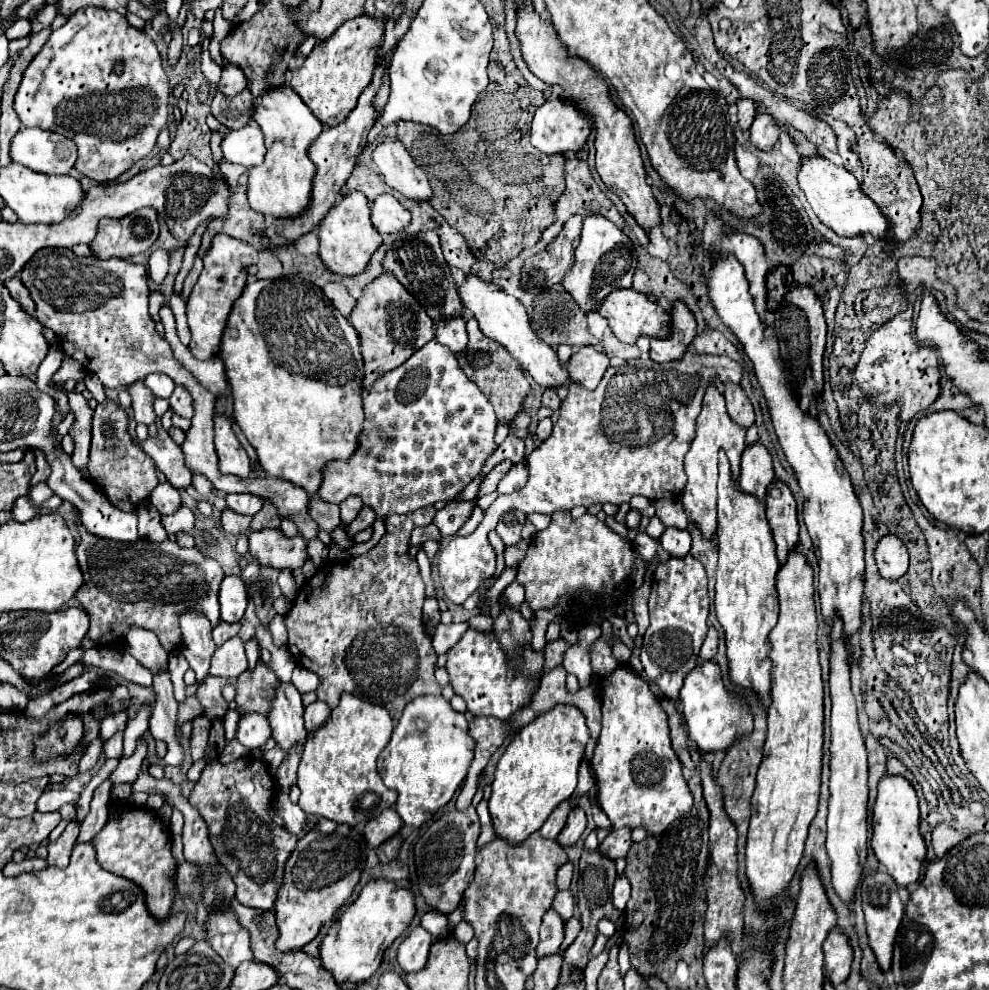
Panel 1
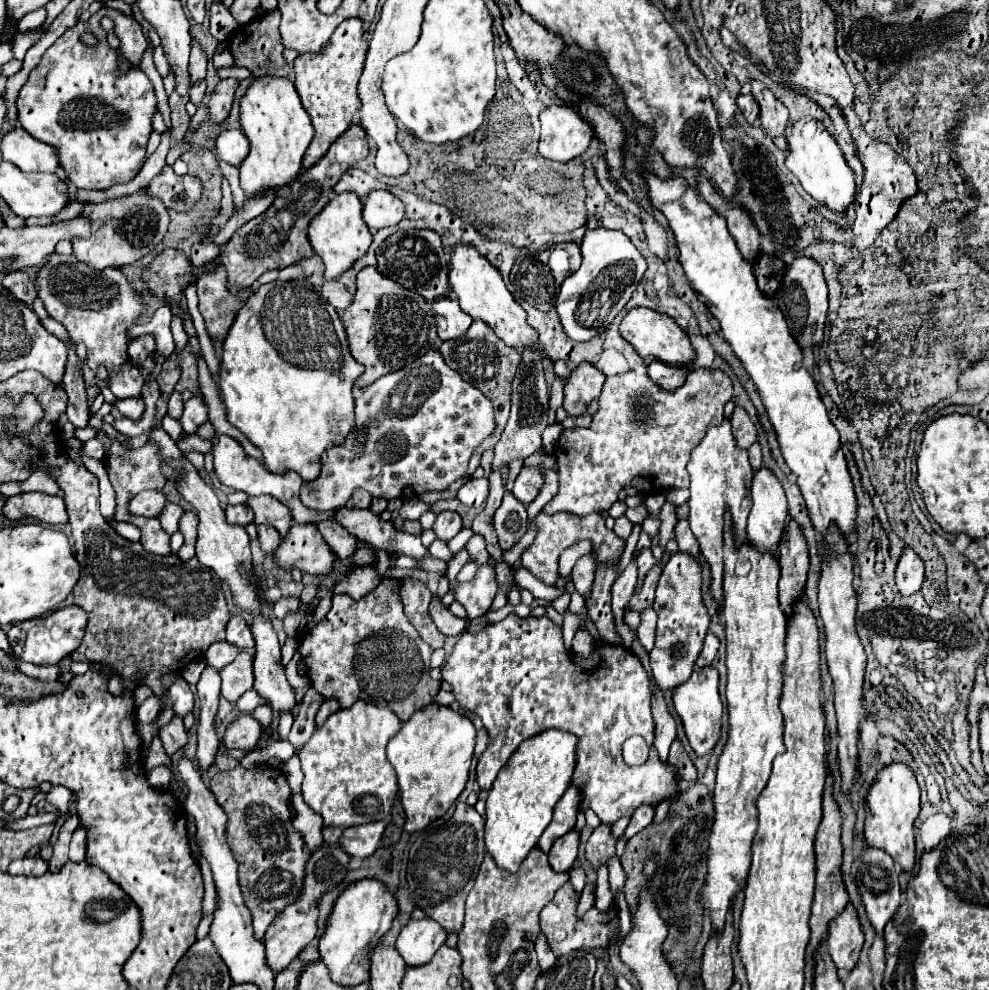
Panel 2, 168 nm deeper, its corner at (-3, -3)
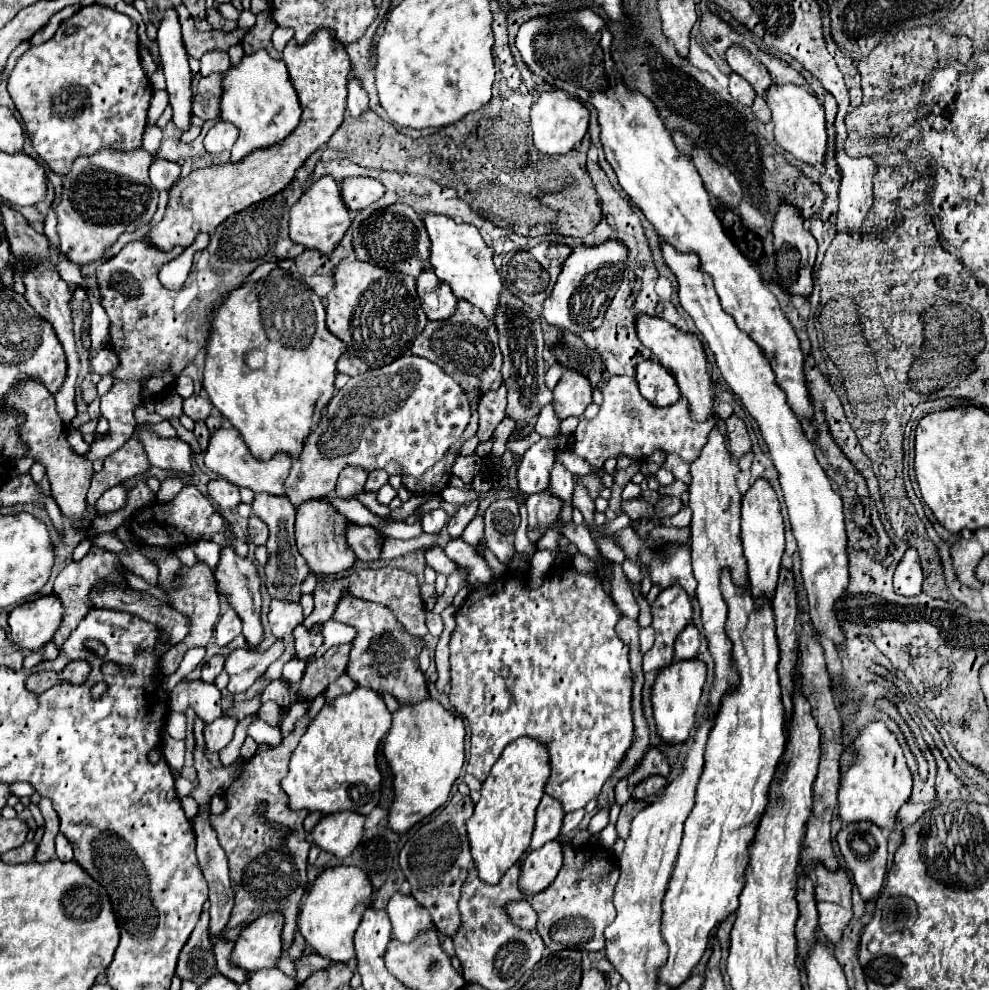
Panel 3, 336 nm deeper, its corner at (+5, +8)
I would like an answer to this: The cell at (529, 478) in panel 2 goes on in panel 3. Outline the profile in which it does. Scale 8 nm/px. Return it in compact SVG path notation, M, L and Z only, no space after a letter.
M558 435L556 437L542 437L534 443L522 457L516 479L518 489L524 495L542 493L550 483L550 469L554 465L554 451L558 449Z

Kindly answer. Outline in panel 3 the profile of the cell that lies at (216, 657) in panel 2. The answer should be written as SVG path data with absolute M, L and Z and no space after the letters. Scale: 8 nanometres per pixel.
M214 655L210 657L204 665L202 665L202 679L212 683L216 679L216 675L222 671L224 667L224 655Z

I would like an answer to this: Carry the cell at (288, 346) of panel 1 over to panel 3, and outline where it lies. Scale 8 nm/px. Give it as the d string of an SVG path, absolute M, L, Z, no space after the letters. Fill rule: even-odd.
M276 267L266 279L258 281L248 295L246 283L234 289L226 297L224 305L220 305L220 309L214 313L212 333L206 345L202 385L210 395L212 405L240 431L244 443L256 459L272 459L276 453L298 457L300 449L304 447L304 439L322 419L322 409L326 409L326 405L334 397L334 379L338 373L336 363L346 353L344 341L334 337L326 327L326 311L322 299L312 289L300 289L304 285L298 283L278 287L276 281L278 277L282 277L282 273L284 271ZM258 351L260 357L256 357L256 361L260 367L252 369L248 365L248 357Z

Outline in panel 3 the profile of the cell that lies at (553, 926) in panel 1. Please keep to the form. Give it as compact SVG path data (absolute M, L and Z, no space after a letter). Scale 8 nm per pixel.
M566 843L562 849L564 865L558 877L542 893L536 893L528 899L532 909L538 913L536 931L550 951L600 951L604 949L604 929L616 917L612 897L618 881L618 863L610 859L598 845L574 847Z

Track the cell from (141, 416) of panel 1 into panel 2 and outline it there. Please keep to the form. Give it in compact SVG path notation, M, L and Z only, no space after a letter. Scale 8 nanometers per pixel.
M126 364L108 380L108 388L116 398L136 398L140 396L140 390L144 386L144 376L140 374L140 368L136 364Z

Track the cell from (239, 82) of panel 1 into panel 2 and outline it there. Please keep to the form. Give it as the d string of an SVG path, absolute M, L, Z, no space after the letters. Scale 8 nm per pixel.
M228 78L228 80L220 80L216 84L216 88L210 94L210 102L208 102L208 118L216 124L222 124L230 110L232 110L232 102L234 102L234 92L238 88L238 80Z

